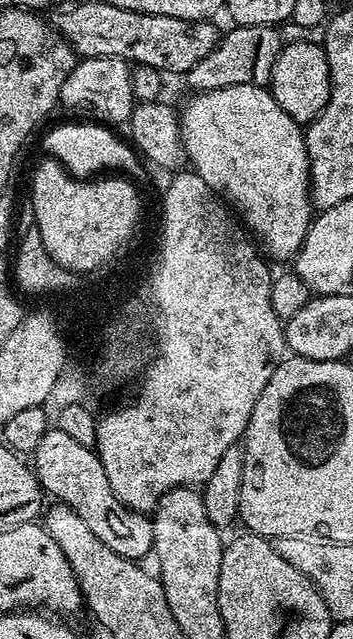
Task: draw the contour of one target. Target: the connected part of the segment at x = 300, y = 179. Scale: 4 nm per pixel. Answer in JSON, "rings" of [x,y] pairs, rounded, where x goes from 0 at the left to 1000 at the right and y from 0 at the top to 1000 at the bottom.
{"rings":[[[708,130],[705,133],[660,133],[649,139],[603,139],[601,142],[567,142],[544,147],[544,155],[521,164],[518,174],[504,175],[507,183],[507,213],[518,222],[518,239],[527,254],[561,272],[581,290],[592,290],[598,299],[623,305],[657,324],[657,329],[674,336],[697,360],[708,365],[725,388],[737,397],[759,407],[813,408],[827,407],[847,393],[850,383],[861,380],[864,365],[881,351],[887,341],[887,319],[881,315],[881,266],[875,264],[875,246],[870,244],[870,228],[858,219],[864,210],[861,200],[841,189],[830,189],[830,183],[819,183],[819,177],[807,177],[807,171],[796,171],[796,164],[785,164],[785,158],[768,149],[765,141],[754,135]]]}

